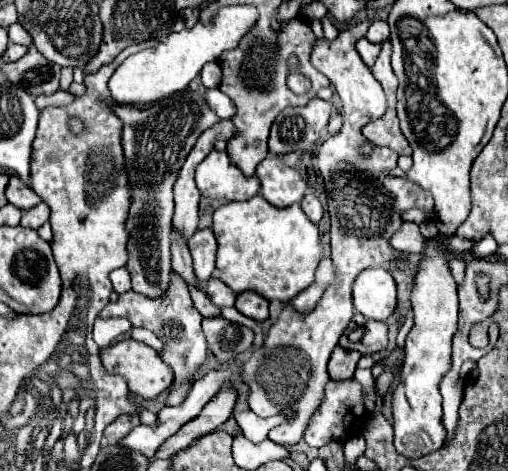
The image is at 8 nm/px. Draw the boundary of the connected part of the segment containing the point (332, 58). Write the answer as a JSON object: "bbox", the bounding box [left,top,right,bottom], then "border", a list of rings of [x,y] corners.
{"bbox":[241,23,435,445],"border":[[[359,23],[343,33],[339,33],[339,37],[335,41],[327,41],[327,39],[317,39],[313,53],[311,53],[311,63],[317,71],[321,71],[335,87],[335,91],[341,97],[343,103],[343,127],[337,135],[331,135],[329,139],[325,139],[317,151],[317,167],[319,173],[325,181],[325,193],[327,193],[327,205],[329,205],[329,217],[331,217],[331,259],[335,265],[335,279],[333,283],[325,289],[321,301],[317,303],[317,307],[307,313],[307,315],[299,315],[293,311],[293,307],[285,307],[279,315],[279,321],[275,325],[271,325],[271,329],[267,331],[265,337],[265,345],[259,351],[253,351],[249,355],[249,359],[243,363],[241,367],[241,375],[245,379],[245,385],[249,385],[251,395],[249,395],[249,407],[253,413],[257,413],[259,417],[267,417],[267,415],[275,415],[279,411],[283,411],[285,405],[291,407],[289,411],[289,421],[283,423],[281,427],[275,427],[269,433],[269,439],[281,445],[295,445],[301,441],[303,431],[309,423],[309,417],[313,415],[313,411],[319,407],[321,399],[323,399],[323,389],[329,381],[327,375],[327,361],[331,357],[331,351],[335,349],[341,333],[345,331],[345,327],[349,325],[349,319],[355,315],[355,307],[353,307],[353,297],[351,297],[351,287],[355,277],[367,269],[367,267],[383,267],[387,263],[401,263],[405,261],[405,255],[401,251],[393,251],[393,247],[389,247],[389,239],[393,237],[393,233],[397,233],[401,229],[401,223],[405,223],[401,219],[401,213],[409,211],[409,209],[421,209],[425,213],[435,213],[435,205],[433,205],[433,197],[423,191],[421,187],[411,185],[407,179],[401,177],[385,177],[385,171],[395,169],[397,167],[397,155],[391,149],[381,149],[381,147],[373,147],[371,155],[363,155],[361,147],[367,145],[365,135],[361,135],[361,129],[367,125],[367,117],[369,115],[383,115],[387,101],[385,101],[385,93],[381,89],[381,85],[377,83],[377,79],[371,75],[371,69],[361,61],[359,53],[355,51],[355,41],[365,37],[369,23]]]}

